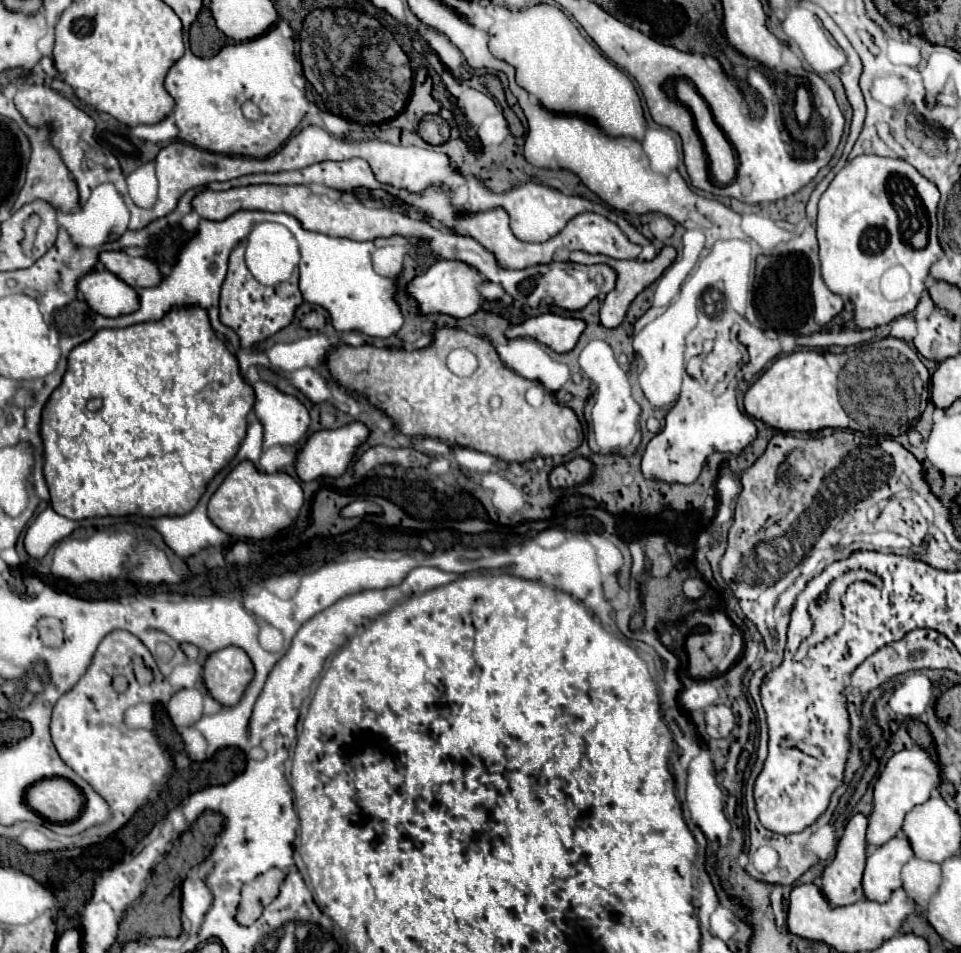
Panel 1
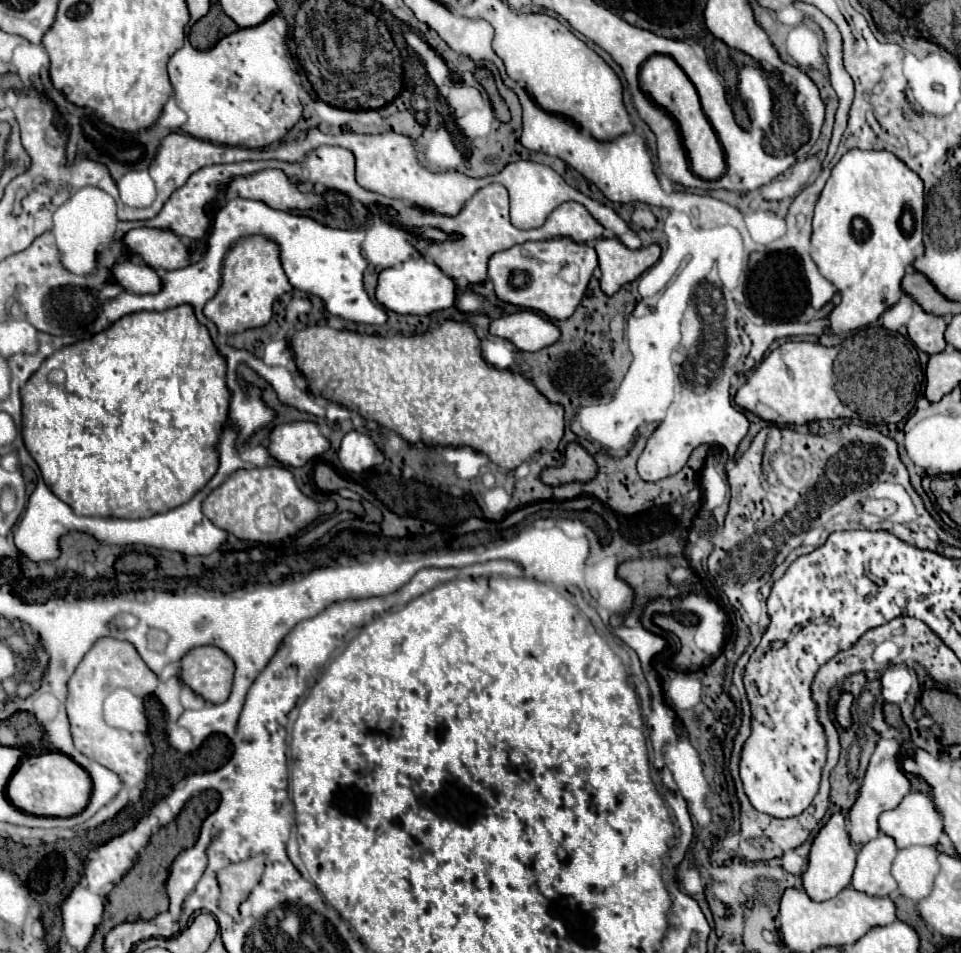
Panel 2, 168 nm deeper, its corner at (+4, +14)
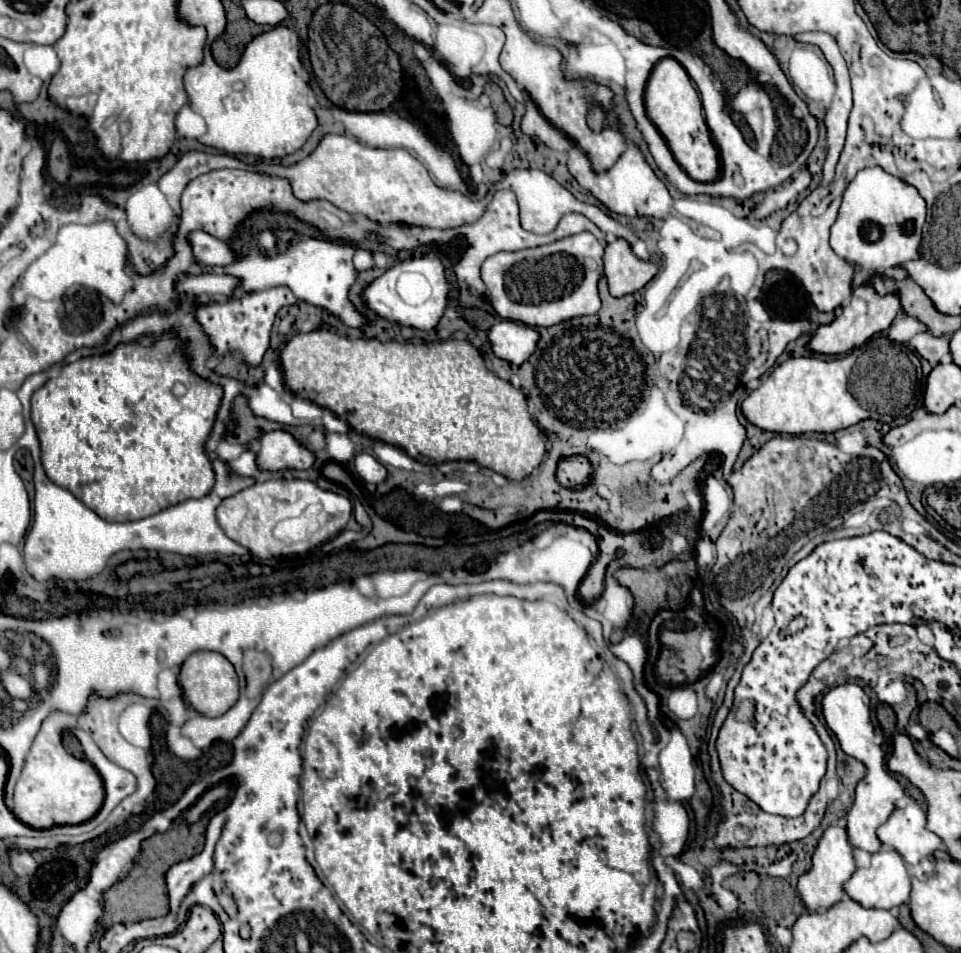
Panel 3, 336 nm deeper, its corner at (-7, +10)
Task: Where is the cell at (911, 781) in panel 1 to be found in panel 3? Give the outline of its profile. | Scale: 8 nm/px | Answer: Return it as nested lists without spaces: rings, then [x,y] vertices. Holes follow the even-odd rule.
[[[838,685],[838,687],[830,689],[828,693],[824,693],[824,697],[820,699],[820,711],[822,711],[822,717],[828,725],[828,729],[836,735],[842,751],[846,755],[858,759],[866,767],[866,775],[856,785],[854,803],[846,815],[846,833],[848,833],[848,841],[852,847],[864,849],[868,853],[876,853],[876,851],[880,851],[880,845],[882,845],[876,837],[876,829],[894,811],[894,801],[904,797],[906,793],[904,793],[902,785],[886,769],[884,749],[880,745],[876,745],[874,727],[870,723],[868,695],[858,685]]]

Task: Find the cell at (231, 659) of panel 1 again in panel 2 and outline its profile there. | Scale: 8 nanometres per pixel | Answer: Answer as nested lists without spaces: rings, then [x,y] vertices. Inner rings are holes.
[[[217,647],[191,649],[181,661],[181,681],[211,703],[223,703],[233,685],[235,665]]]

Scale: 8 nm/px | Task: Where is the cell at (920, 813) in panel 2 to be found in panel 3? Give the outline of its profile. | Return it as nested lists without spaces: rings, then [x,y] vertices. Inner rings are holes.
[[[916,801],[902,811],[894,811],[876,835],[884,847],[898,851],[908,865],[920,863],[942,845],[942,839],[926,829],[926,813]]]

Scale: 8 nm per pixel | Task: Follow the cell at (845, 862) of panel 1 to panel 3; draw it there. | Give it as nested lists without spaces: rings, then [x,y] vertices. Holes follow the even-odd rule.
[[[830,825],[818,841],[818,847],[812,855],[810,871],[800,875],[800,879],[798,879],[798,893],[802,897],[804,907],[808,911],[816,911],[816,909],[828,909],[834,903],[838,903],[844,897],[842,885],[852,877],[854,871],[856,871],[856,863],[852,857],[852,845],[848,843],[846,829],[838,827],[838,825]]]

